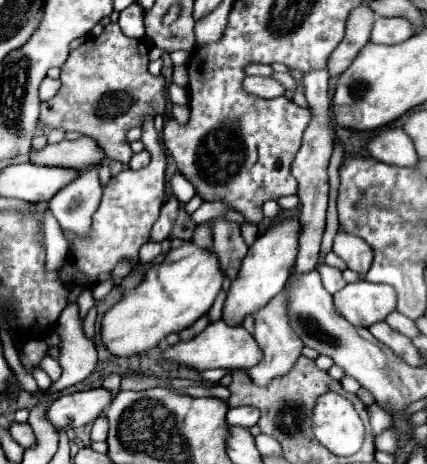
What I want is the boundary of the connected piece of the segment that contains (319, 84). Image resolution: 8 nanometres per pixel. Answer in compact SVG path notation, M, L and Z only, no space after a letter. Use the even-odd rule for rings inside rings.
M308 71L302 77L304 83L304 93L312 111L312 121L304 133L302 139L302 147L292 163L292 175L298 181L298 197L300 197L300 211L302 211L302 223L304 223L304 231L300 237L300 249L298 249L298 259L294 265L296 277L316 269L316 261L318 261L318 251L320 251L320 241L322 241L322 233L324 233L324 223L326 223L326 203L328 203L328 161L332 155L332 125L330 125L330 99L328 99L328 71Z

